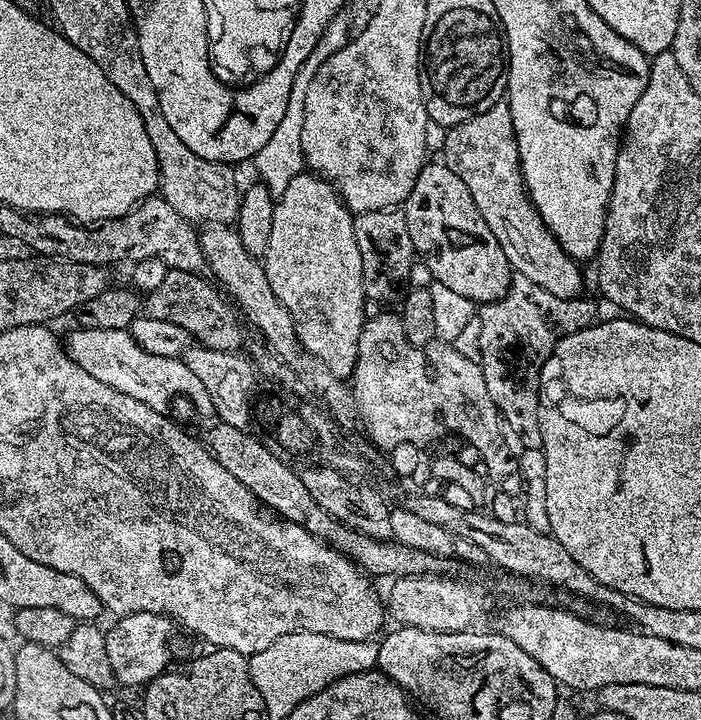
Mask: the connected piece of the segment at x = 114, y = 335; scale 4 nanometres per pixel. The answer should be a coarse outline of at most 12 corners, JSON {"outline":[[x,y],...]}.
{"outline":[[73,327],[68,357],[150,410],[183,398],[213,415],[180,358],[146,354],[128,330]]}

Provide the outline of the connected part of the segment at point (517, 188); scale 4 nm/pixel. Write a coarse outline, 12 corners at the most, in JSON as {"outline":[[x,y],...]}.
{"outline":[[507,103],[444,133],[466,182],[513,273],[580,296],[524,187]]}

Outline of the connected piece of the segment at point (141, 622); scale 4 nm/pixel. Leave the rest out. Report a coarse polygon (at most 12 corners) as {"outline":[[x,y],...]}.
{"outline":[[119,617],[105,631],[117,685],[139,689],[169,667],[173,621]]}

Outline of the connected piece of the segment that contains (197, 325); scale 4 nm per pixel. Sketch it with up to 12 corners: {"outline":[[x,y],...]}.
{"outline":[[171,269],[142,304],[210,350],[240,352],[241,317],[211,279]]}

